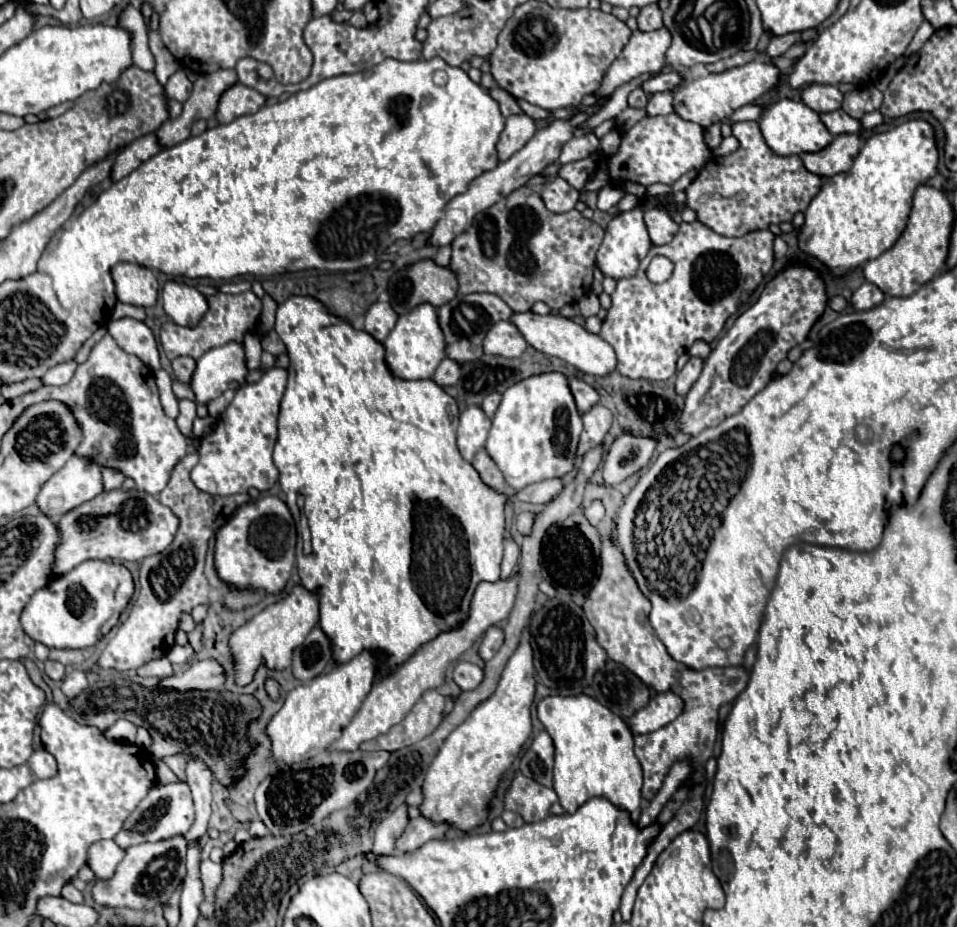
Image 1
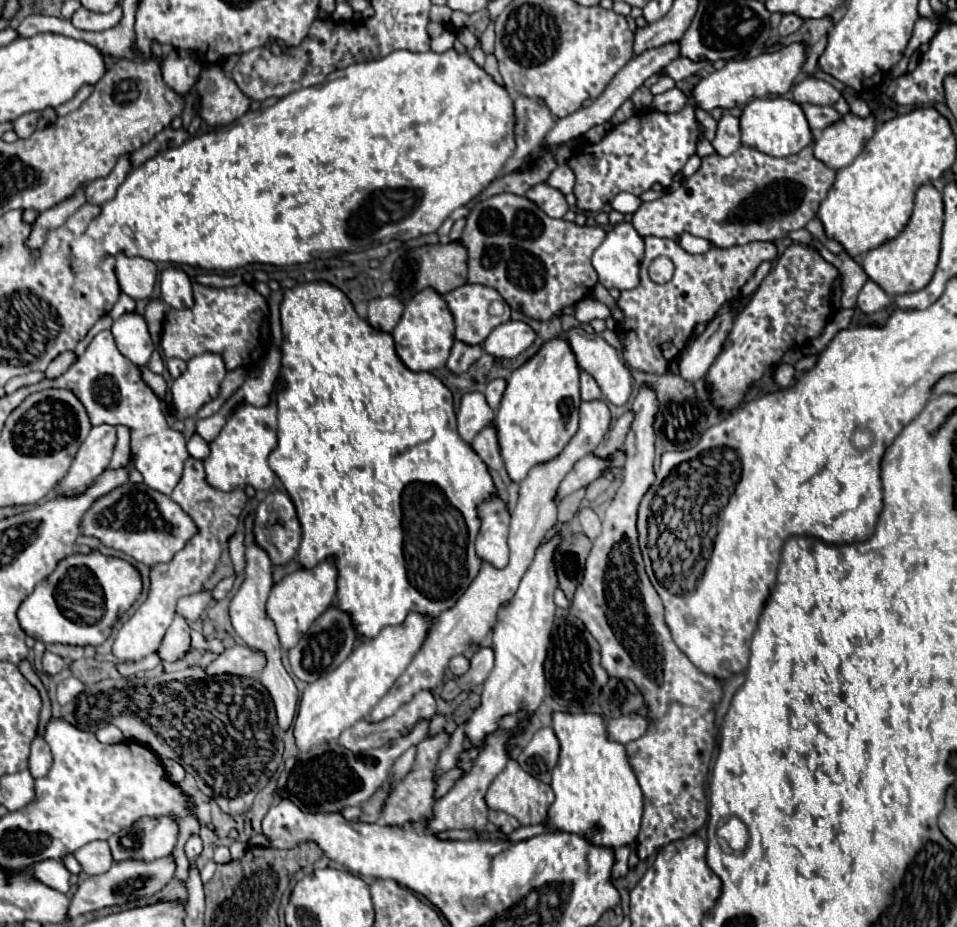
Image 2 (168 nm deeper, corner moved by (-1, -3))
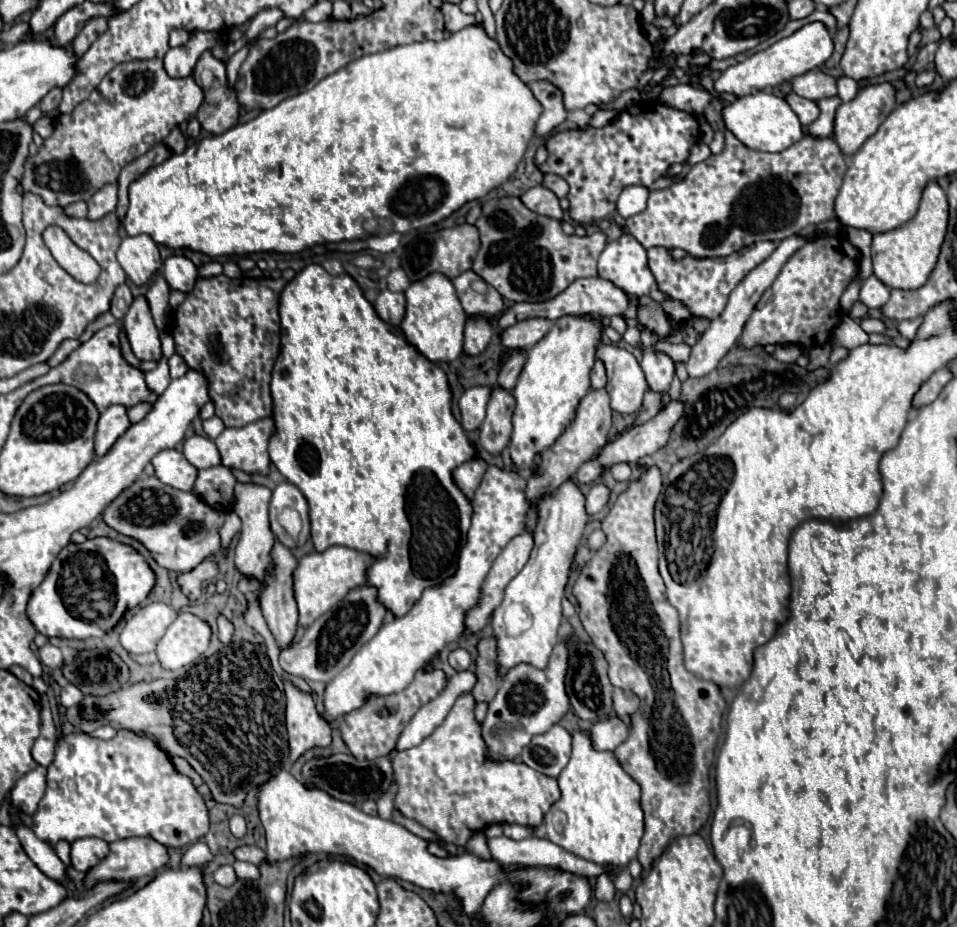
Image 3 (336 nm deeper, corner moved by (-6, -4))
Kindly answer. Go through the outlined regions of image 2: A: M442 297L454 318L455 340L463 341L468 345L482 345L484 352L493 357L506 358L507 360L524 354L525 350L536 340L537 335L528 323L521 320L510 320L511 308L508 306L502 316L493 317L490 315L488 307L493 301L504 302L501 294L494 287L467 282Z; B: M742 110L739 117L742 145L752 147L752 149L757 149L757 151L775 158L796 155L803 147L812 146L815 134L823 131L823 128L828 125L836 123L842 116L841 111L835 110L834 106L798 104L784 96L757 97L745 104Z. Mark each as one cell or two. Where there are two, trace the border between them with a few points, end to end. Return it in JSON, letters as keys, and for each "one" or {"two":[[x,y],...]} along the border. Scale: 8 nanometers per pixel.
{"A":{"two":[[509,320],[498,324],[488,334],[482,344]]},"B":{"two":[[800,104],[800,109],[806,118],[808,126],[815,133]]}}

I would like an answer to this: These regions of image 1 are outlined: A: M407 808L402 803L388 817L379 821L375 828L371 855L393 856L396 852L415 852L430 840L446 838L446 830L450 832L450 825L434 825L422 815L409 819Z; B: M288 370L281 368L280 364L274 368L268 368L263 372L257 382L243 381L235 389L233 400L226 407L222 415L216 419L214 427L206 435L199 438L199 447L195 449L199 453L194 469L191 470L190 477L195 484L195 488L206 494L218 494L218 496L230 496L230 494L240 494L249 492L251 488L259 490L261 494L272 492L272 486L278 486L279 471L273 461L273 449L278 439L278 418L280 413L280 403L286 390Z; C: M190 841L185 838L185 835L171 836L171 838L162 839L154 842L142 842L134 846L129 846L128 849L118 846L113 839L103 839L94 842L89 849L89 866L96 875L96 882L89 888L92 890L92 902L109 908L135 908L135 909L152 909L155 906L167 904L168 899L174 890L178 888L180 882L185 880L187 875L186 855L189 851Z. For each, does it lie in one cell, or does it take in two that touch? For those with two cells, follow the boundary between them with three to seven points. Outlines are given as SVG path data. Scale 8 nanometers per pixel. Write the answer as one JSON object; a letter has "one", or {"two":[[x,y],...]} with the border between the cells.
{"A":{"two":[[409,819],[404,829],[394,841],[394,849],[396,851]]},"B":"one","C":{"two":[[126,849],[121,861],[115,867],[114,873],[108,879],[97,879]]}}

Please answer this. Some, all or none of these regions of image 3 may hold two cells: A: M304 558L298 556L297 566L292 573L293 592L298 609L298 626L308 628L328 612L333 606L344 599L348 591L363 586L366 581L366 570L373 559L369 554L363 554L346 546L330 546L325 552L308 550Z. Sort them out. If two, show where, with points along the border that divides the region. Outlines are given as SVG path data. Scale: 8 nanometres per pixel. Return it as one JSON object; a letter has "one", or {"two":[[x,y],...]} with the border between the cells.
{"A":"one"}

